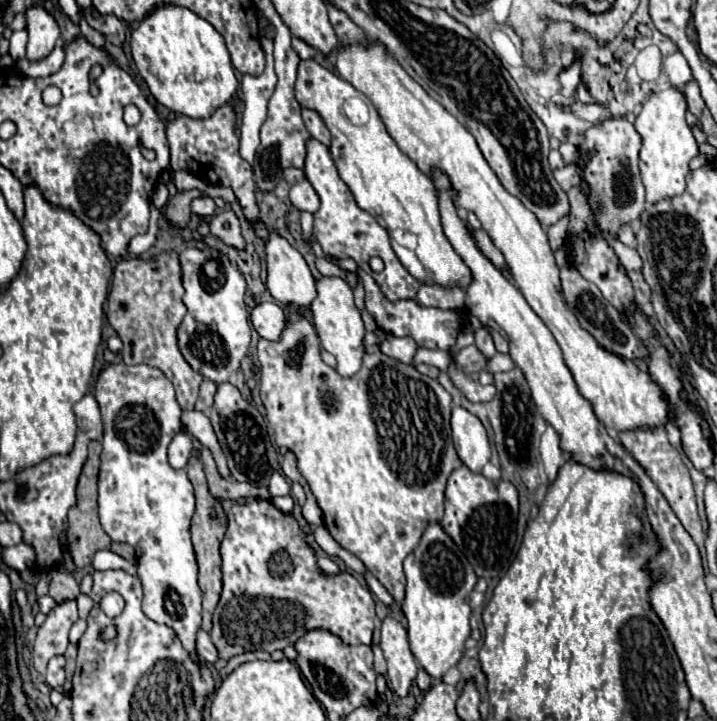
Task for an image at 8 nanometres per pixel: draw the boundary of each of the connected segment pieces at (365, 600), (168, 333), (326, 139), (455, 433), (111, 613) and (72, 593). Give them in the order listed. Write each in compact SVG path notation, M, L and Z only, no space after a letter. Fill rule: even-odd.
M260 499L234 503L226 515L228 515L228 529L220 543L224 589L220 603L214 611L214 627L210 631L210 637L220 653L220 659L214 663L216 669L224 667L230 657L246 653L250 649L262 649L272 653L276 649L294 645L308 629L326 629L338 635L348 645L372 643L376 613L370 589L358 583L350 573L338 573L338 575L322 573L316 563L316 551L300 535L302 531L294 515L282 513L270 501L260 501Z
M164 251L154 255L148 261L142 259L124 259L114 269L114 281L108 295L108 321L122 339L122 357L126 365L146 363L158 367L174 385L176 399L182 411L194 409L198 399L198 387L202 375L196 373L180 355L176 345L176 329L186 315L182 303L182 271L178 255L174 251Z
M302 109L302 119L304 119L304 125L308 129L308 133L312 137L316 137L322 145L330 147L330 133L326 129L326 125L322 123L320 115L316 111L310 111L310 109Z
M464 407L452 409L452 439L458 459L472 471L480 473L482 467L490 461L490 441L484 425L476 415Z
M111 592L102 598L99 606L107 616L114 618L122 613L125 602L119 593Z
M56 567L50 571L50 591L48 595L56 601L56 603L62 603L66 599L76 599L80 595L80 587L76 585L74 577L68 575L68 571L64 567Z

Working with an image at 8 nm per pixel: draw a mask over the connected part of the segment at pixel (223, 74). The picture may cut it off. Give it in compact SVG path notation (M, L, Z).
M156 5L148 17L138 21L138 25L130 33L130 47L132 47L132 59L136 63L138 73L150 87L150 93L156 97L158 103L168 107L174 113L184 113L188 117L210 117L218 107L226 105L236 89L238 81L234 75L234 67L230 61L230 53L226 49L226 43L222 35L202 17L192 13L190 9L178 7L178 5Z

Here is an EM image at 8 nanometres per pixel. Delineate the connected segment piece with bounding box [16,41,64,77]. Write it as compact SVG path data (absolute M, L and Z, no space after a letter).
M62 41L56 43L56 47L52 49L52 53L48 53L48 57L40 59L40 61L28 61L26 57L18 59L16 65L22 69L24 75L28 77L46 77L56 73L64 63L64 51L62 51Z

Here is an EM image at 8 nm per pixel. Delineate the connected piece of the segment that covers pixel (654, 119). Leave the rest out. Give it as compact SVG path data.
M668 87L664 91L652 93L644 105L640 115L634 121L636 131L642 135L642 149L640 149L640 173L642 183L646 187L646 201L656 203L666 197L680 195L686 187L686 173L688 163L700 155L698 143L692 135L692 129L686 123L686 97L676 87Z

